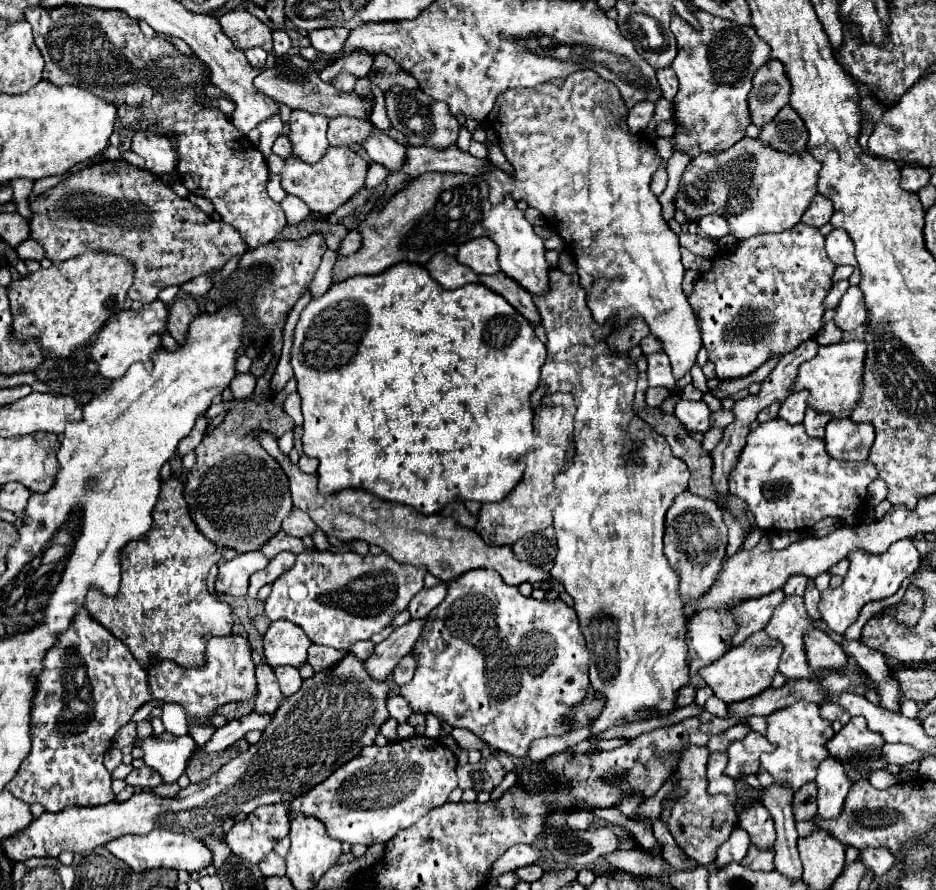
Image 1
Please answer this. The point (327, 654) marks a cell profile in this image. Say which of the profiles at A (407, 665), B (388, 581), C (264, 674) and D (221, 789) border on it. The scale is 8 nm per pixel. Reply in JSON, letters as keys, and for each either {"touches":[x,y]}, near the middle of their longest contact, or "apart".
{"A":"apart","B":{"touches":[329,646]},"C":"apart","D":{"touches":[331,665]}}

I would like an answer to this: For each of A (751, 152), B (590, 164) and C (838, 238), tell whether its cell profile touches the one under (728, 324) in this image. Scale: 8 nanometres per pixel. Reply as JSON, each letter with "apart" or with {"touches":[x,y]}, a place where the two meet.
{"A":{"touches":[769,233]},"B":{"touches":[690,304]},"C":{"touches":[827,255]}}

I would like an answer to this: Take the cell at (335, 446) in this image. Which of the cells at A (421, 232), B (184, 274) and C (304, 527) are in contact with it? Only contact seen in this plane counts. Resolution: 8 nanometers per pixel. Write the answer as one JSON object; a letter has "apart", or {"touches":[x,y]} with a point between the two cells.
{"A":{"touches":[380,272]},"B":"apart","C":"apart"}

